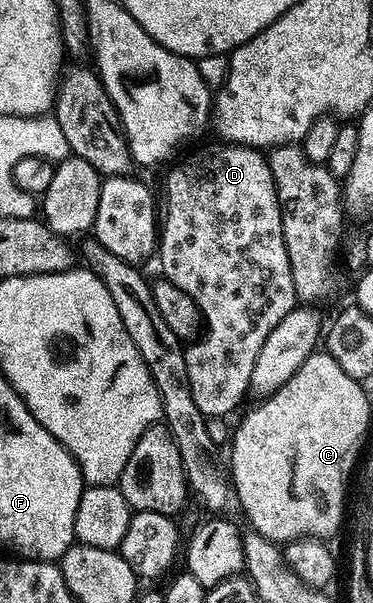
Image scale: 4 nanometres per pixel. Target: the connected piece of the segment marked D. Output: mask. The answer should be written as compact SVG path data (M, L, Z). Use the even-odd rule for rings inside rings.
M216 143L191 153L182 164L170 170L165 180L169 213L163 216L159 250L164 268L172 271L171 279L175 286L191 294L204 323L213 332L213 340L209 340L209 344L197 340L201 348L194 348L192 344L188 346L193 352L185 348L191 398L195 398L195 406L199 406L207 418L225 418L229 416L228 412L242 407L243 400L237 397L237 392L250 391L249 379L263 342L298 303L295 282L291 278L291 262L283 242L281 203L277 200L277 187L266 153L243 144ZM237 340L245 340L249 356L209 356L217 344L221 344L221 348L229 348L229 352L237 352L237 348L241 348Z

